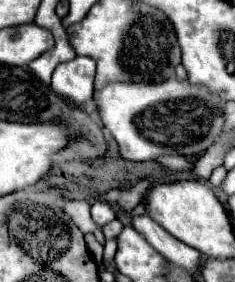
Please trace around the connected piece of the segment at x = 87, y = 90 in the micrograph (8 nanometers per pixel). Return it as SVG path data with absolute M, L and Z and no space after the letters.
M76 57L56 67L50 87L56 95L80 107L94 97L94 73L96 63L90 57Z

